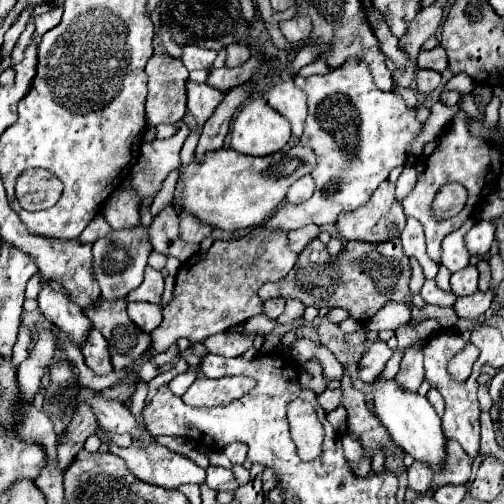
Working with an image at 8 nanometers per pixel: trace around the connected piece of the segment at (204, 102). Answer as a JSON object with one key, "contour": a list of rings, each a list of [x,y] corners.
{"contour":[[[187,81],[187,109],[197,119],[199,127],[203,127],[213,109],[223,101],[223,95],[223,91],[217,91],[205,83]]]}

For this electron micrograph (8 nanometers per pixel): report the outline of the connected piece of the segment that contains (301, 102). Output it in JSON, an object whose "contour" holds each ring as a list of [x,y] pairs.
{"contour":[[[281,81],[273,85],[263,97],[273,109],[277,109],[283,117],[289,119],[293,135],[301,137],[307,117],[307,97],[303,95],[303,91],[299,91],[293,81]]]}

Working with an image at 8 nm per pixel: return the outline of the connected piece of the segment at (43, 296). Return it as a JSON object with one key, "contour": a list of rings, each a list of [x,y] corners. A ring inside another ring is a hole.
{"contour":[[[41,279],[41,291],[37,295],[39,311],[45,319],[57,327],[61,327],[77,345],[83,343],[89,329],[93,327],[91,321],[83,315],[81,307],[69,299],[69,295],[51,287],[49,281]]]}

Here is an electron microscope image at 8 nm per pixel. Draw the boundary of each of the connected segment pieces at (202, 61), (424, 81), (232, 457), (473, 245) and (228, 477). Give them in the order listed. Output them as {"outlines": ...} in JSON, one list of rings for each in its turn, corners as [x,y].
{"outlines":[[[[181,47],[181,61],[183,61],[183,65],[189,69],[189,71],[193,71],[193,69],[205,69],[205,67],[209,67],[213,61],[215,61],[215,57],[217,57],[217,53],[215,51],[209,51],[209,49],[201,49],[201,47]]],[[[419,69],[417,71],[417,91],[419,93],[431,93],[441,83],[441,73],[435,73],[431,69]]],[[[231,443],[231,447],[225,447],[223,453],[233,465],[243,465],[243,461],[247,459],[247,447],[243,443]]],[[[475,221],[475,225],[465,235],[465,245],[471,255],[489,253],[495,241],[495,223],[493,221]]],[[[209,465],[205,471],[207,471],[207,481],[205,483],[215,491],[235,491],[239,487],[239,483],[235,481],[235,477],[229,469]]]]}

